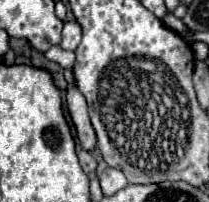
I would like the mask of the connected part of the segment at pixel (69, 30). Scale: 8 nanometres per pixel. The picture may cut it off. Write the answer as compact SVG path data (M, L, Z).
M69 21L63 27L63 39L61 39L61 47L63 49L77 49L77 45L81 43L81 27L77 21Z

